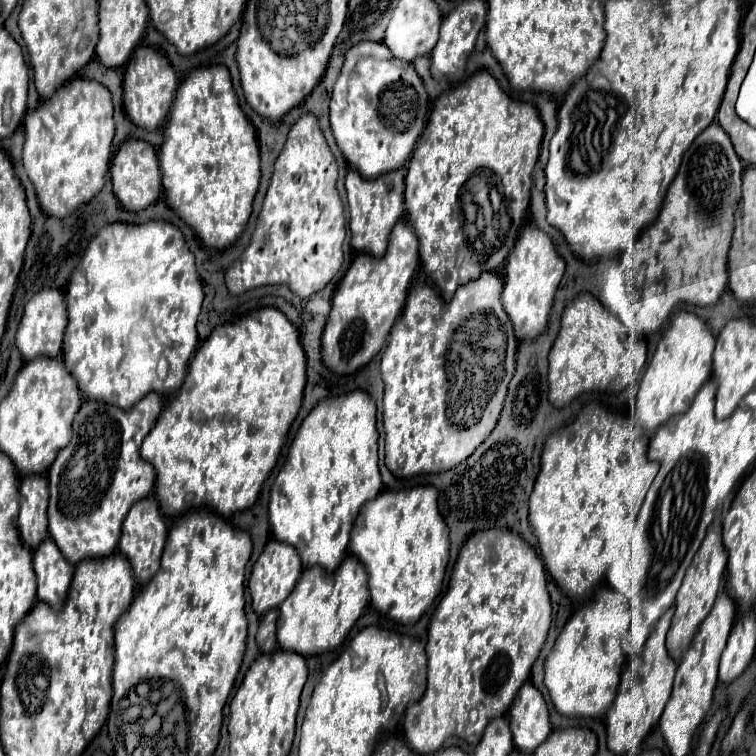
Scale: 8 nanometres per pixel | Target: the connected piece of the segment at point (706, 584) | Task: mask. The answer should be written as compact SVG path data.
M717 513L717 517L713 519L711 527L707 529L705 541L701 543L697 555L693 557L693 563L689 565L689 569L685 573L683 585L681 585L681 589L677 593L677 599L675 599L675 607L677 609L675 609L675 617L673 617L671 629L667 633L667 649L669 649L669 653L673 655L675 661L681 659L681 655L683 655L685 647L689 647L697 627L709 615L709 611L713 607L713 601L717 597L723 573L725 573L725 563L727 563L727 551L725 551L723 541L721 541L721 513Z

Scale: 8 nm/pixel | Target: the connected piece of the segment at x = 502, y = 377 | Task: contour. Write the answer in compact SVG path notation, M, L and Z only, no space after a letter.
M483 271L475 281L469 281L467 285L461 285L459 291L455 291L451 301L445 301L441 297L441 291L431 283L415 283L409 291L405 309L401 317L395 321L389 333L387 347L381 357L381 377L385 383L385 399L383 399L383 429L385 429L385 465L395 477L413 477L413 475L429 475L429 473L443 473L465 461L493 431L499 413L503 409L505 397L507 397L507 385L515 375L515 355L517 355L517 337L513 333L513 325L501 305L501 293L503 293L503 277L495 271Z

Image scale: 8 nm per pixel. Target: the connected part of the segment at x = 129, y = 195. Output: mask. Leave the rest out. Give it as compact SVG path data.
M141 139L123 141L111 161L109 171L111 171L113 193L127 211L141 211L149 207L161 193L161 173L159 173L157 151L147 141L141 141Z

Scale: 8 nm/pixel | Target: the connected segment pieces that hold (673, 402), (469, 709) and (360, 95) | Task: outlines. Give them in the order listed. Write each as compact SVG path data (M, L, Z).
M679 311L671 319L641 377L637 393L637 419L649 435L653 435L653 431L669 417L685 413L689 409L689 403L693 401L699 387L711 377L713 347L715 337L699 317L695 317L693 313Z
M485 529L469 535L455 561L447 593L437 603L427 631L427 689L425 695L409 703L403 717L407 745L419 753L435 753L443 743L457 735L469 745L477 745L489 719L505 715L521 683L529 679L531 665L539 655L551 625L551 603L545 587L543 561L533 547L511 529Z
M361 41L345 53L339 79L331 97L331 129L351 169L367 179L399 169L425 129L429 95L415 67L397 59L385 43Z

